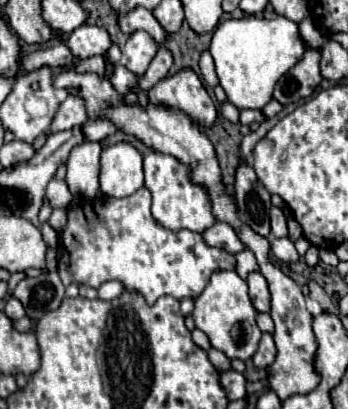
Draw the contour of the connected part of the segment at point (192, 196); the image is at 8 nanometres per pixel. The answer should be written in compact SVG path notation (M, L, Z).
M150 153L144 157L144 175L146 175L144 185L152 193L152 215L162 227L172 231L190 229L202 233L206 227L212 227L216 223L210 195L204 185L190 181L190 167L186 163L178 161L172 155Z

